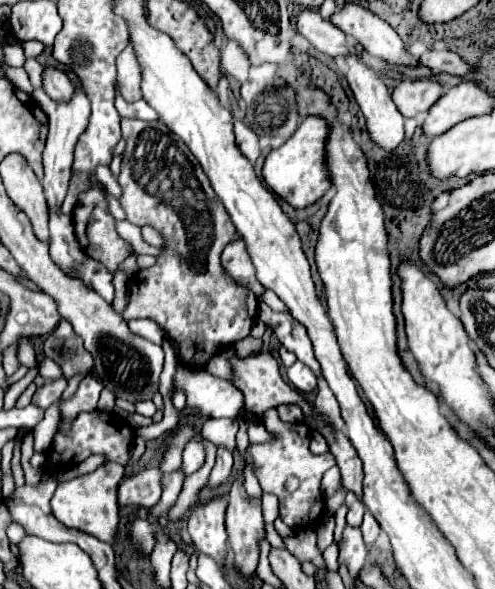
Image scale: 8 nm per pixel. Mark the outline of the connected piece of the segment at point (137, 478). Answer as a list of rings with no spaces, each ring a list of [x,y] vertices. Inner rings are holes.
[[[148,468],[126,476],[118,486],[117,499],[120,507],[129,505],[151,508],[160,500],[160,472]]]

